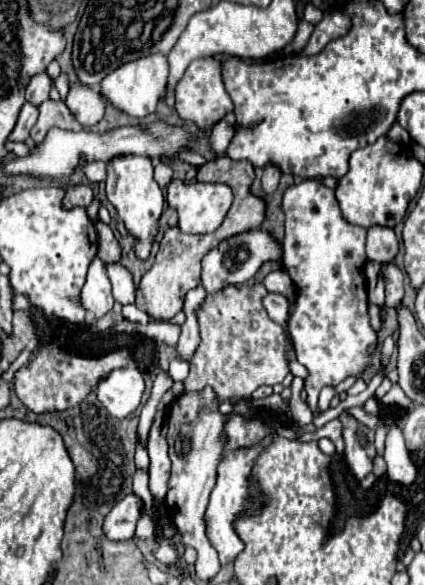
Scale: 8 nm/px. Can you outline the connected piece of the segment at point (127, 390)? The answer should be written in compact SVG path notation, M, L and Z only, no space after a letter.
M117 368L95 386L99 402L115 418L127 418L141 404L143 390L145 382L137 368Z

